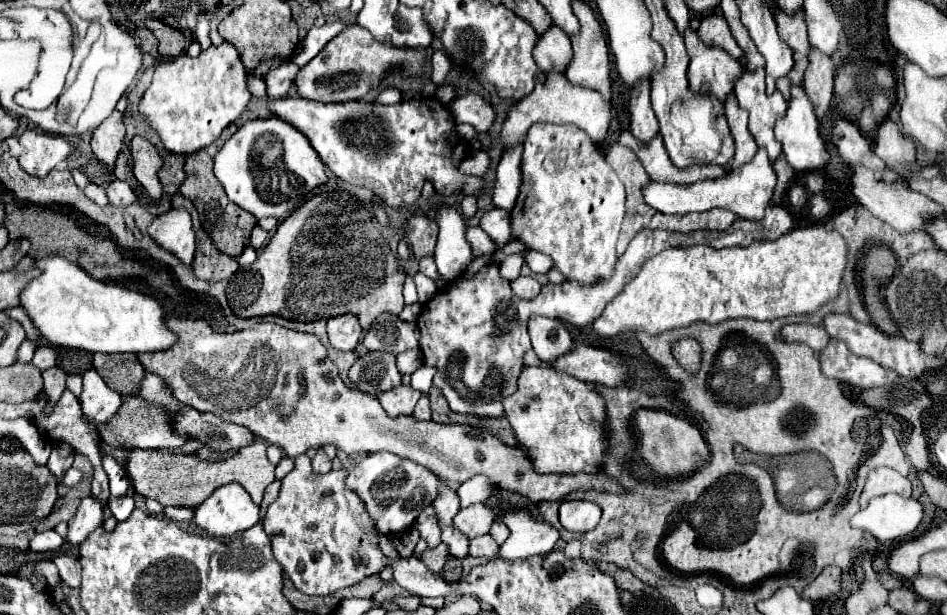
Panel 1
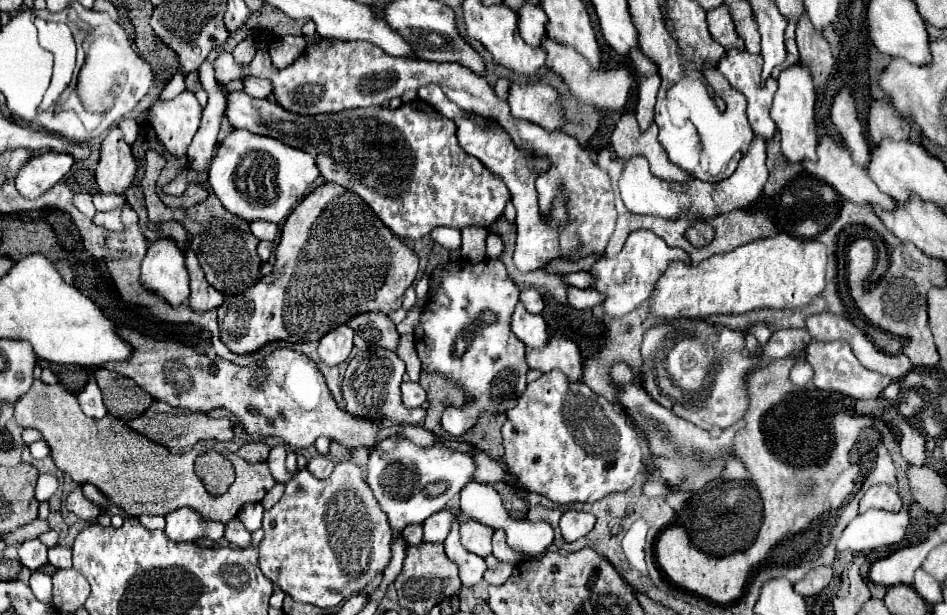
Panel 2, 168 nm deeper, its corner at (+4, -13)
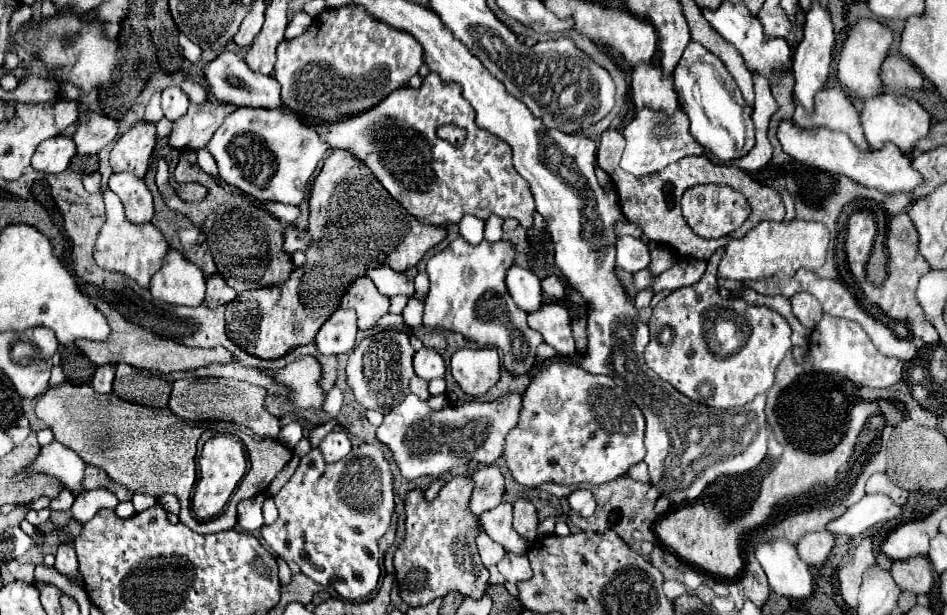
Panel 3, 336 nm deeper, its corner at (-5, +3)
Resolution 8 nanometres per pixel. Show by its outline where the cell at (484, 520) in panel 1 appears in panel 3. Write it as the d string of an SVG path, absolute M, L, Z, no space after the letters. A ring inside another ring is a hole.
M499 504L493 510L487 510L483 514L479 514L479 524L483 528L483 532L493 538L495 542L499 542L507 552L517 552L517 554L527 554L529 544L525 544L521 540L521 536L517 536L517 532L511 526L511 516L513 516L513 506L511 504Z

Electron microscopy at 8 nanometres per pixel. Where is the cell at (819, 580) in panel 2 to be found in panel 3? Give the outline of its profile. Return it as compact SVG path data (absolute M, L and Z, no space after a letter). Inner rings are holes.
M811 532L799 540L797 550L799 550L801 560L807 562L809 566L823 566L827 562L827 558L831 556L833 544L835 544L835 538L831 534Z

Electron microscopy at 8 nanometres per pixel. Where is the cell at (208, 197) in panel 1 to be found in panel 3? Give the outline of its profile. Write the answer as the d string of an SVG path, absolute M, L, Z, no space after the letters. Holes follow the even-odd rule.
M197 154L191 162L191 170L197 170L197 182L201 182L203 186L209 188L209 194L203 198L203 202L183 202L175 194L175 190L167 182L163 158L159 158L159 162L157 162L157 188L163 196L163 202L167 206L171 206L173 212L185 214L199 230L203 230L209 250L215 258L217 272L225 278L225 282L237 294L241 294L247 288L253 290L253 288L265 288L271 284L285 282L289 278L289 272L293 272L293 264L281 244L283 224L279 220L271 220L269 214L251 206L247 200L227 194L223 188L219 188L217 182L199 168Z

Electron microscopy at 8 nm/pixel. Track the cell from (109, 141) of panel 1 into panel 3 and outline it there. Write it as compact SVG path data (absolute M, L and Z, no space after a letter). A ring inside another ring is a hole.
M143 120L131 124L113 144L113 150L109 154L111 170L115 174L131 172L137 178L143 178L149 166L155 140L157 132L153 124Z

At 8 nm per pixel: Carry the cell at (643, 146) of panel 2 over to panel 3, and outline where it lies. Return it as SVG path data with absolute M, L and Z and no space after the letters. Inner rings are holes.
M657 62L647 66L637 66L631 76L631 98L635 114L643 108L653 112L673 114L679 108L677 94L673 90L673 78L661 76L661 68Z

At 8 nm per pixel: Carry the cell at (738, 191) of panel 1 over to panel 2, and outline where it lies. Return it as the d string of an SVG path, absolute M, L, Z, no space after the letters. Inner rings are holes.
M754 136L748 152L742 156L736 172L716 184L710 182L702 182L702 180L688 180L688 184L672 184L670 180L660 180L658 176L652 176L650 168L648 168L648 160L644 160L644 156L632 156L632 160L622 162L624 170L622 176L618 180L618 188L620 188L620 196L622 202L626 204L626 208L634 214L654 214L654 216L662 216L662 218L676 218L680 214L682 208L688 210L690 218L704 218L710 220L716 214L728 214L732 210L738 208L748 208L750 204L754 204L760 194L762 188L768 180L768 168L766 168L766 144L760 136Z

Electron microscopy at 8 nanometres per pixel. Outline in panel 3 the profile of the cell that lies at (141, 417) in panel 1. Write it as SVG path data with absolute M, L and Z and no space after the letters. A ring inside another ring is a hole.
M183 378L175 380L167 408L185 420L227 420L245 424L261 438L277 438L279 436L279 420L263 410L265 390L247 382L223 380L223 378Z

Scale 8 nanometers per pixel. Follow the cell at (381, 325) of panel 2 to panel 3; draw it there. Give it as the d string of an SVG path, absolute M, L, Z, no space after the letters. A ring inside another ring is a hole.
M361 278L353 282L353 288L349 288L345 300L341 300L341 308L353 308L359 318L359 328L369 330L389 312L389 298L383 296L369 278Z

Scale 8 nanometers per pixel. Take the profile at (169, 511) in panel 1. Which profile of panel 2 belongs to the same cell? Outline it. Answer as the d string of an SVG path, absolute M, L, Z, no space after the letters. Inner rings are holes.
M180 508L174 510L172 514L166 516L166 536L172 542L194 542L198 538L210 538L210 540L220 540L224 536L224 524L212 524L200 520L198 514L190 508Z

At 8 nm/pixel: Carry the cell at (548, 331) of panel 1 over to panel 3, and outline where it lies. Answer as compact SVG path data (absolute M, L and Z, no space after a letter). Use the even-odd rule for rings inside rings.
M517 264L507 274L507 290L515 300L515 304L527 314L539 310L543 304L539 278L531 270L525 270Z

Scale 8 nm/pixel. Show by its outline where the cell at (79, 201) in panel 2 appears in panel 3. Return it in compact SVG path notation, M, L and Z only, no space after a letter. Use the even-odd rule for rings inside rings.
M111 190L103 192L103 200L105 200L105 210L107 210L107 222L103 224L99 236L97 236L97 244L95 244L95 260L101 268L107 270L117 270L123 272L127 276L131 276L139 286L147 288L149 280L153 276L153 272L157 272L165 252L169 250L167 242L163 240L163 234L153 226L153 224L127 224L125 214L123 214L123 204L117 198L117 194L113 194Z

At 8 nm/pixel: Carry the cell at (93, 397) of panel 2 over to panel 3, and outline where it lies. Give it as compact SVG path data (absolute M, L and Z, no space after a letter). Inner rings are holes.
M111 364L97 366L95 376L91 380L91 386L97 392L101 392L101 394L109 394L111 392L111 386L113 386L113 378L115 378L115 366L111 366Z

